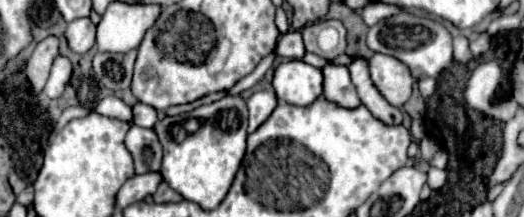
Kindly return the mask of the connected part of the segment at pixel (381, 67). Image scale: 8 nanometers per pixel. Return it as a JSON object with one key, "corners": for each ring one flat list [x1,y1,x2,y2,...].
{"corners":[[375,53,369,59,369,71,375,87,381,91,381,95,393,105,403,107,405,101,411,97,413,77,409,75,409,69,399,59,393,59,391,55]]}

